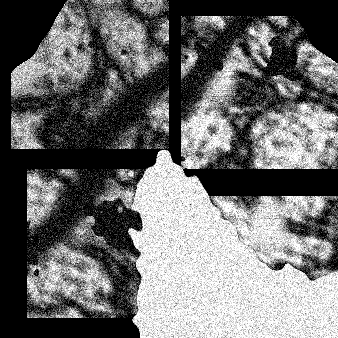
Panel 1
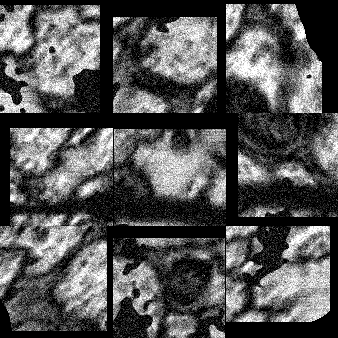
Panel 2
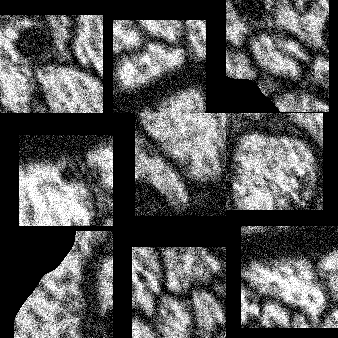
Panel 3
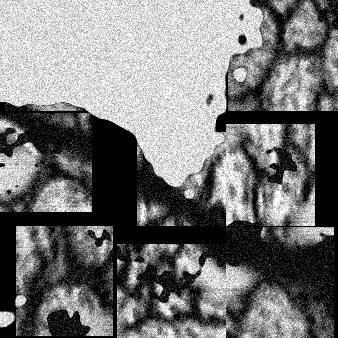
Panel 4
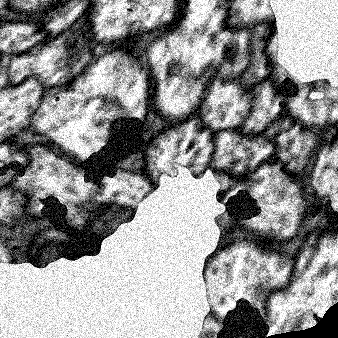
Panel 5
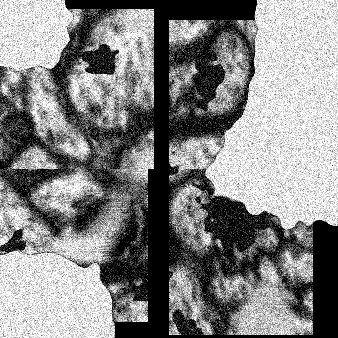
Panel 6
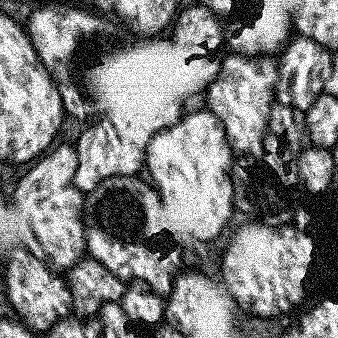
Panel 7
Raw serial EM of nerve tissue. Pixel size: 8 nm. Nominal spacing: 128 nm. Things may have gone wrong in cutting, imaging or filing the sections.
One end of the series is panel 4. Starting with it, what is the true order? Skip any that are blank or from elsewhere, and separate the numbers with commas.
4, 5, 3, 6, 1, 2, 7

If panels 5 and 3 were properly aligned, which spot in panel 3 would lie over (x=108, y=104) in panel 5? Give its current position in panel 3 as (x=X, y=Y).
(x=55, y=208)

